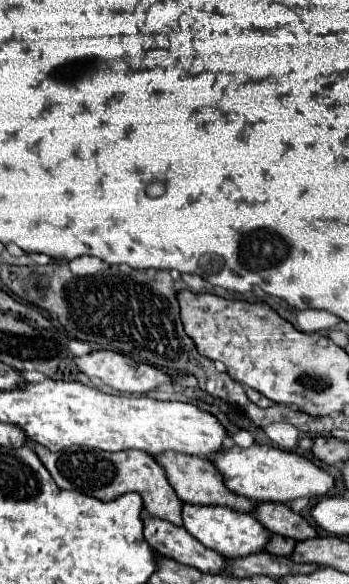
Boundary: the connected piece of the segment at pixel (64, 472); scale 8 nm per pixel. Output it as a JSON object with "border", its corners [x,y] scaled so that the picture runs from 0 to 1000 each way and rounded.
{"border":[[[95,762],[100,776],[112,779],[117,793],[135,800],[169,837],[232,841],[255,851],[318,858],[352,844],[387,841],[415,858],[415,872],[456,889],[473,889],[496,899],[519,899],[519,865],[524,858],[501,848],[496,834],[484,830],[467,803],[444,793],[427,776],[404,776],[393,769],[358,769],[335,776],[284,772],[284,769],[244,769],[244,765],[198,765],[181,772],[140,772],[123,762]]]}

